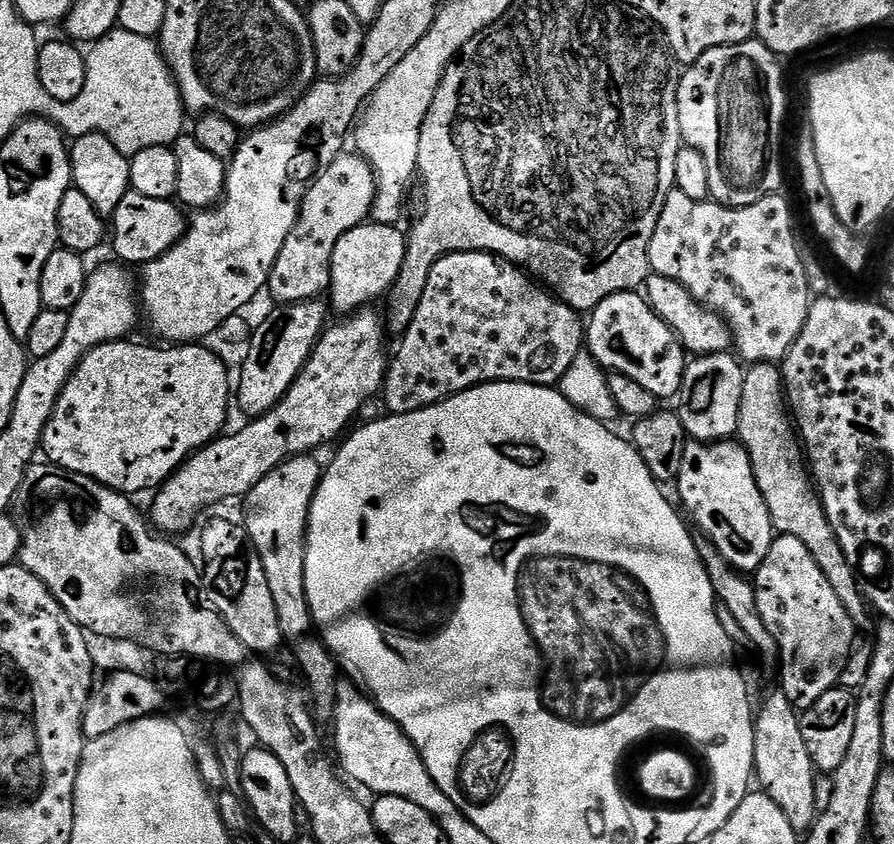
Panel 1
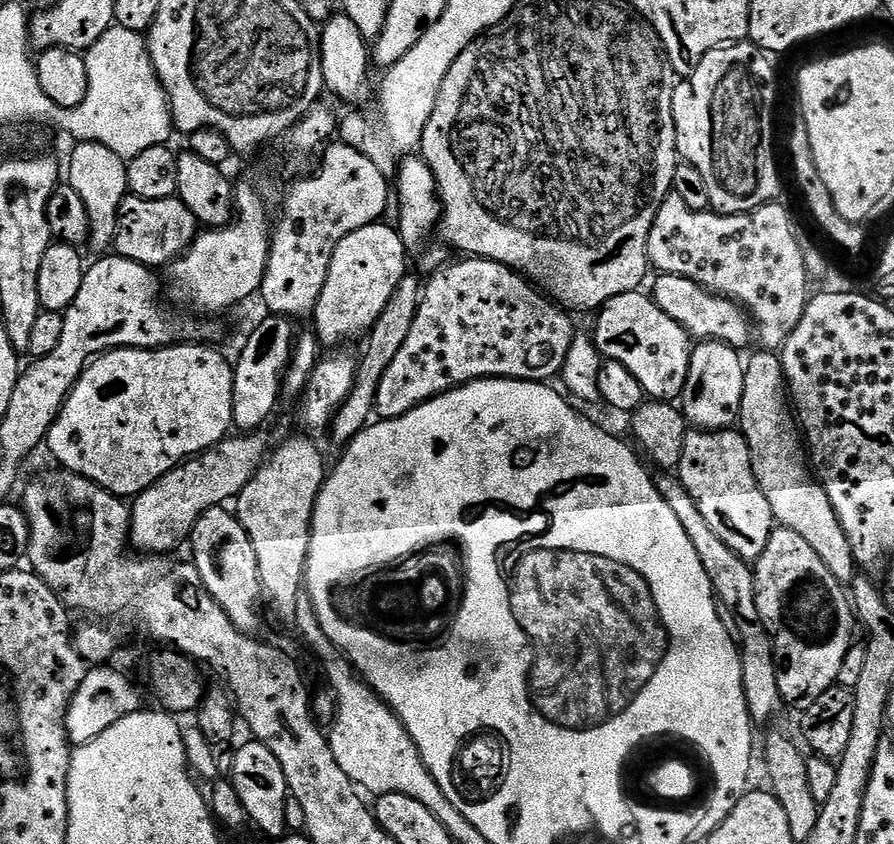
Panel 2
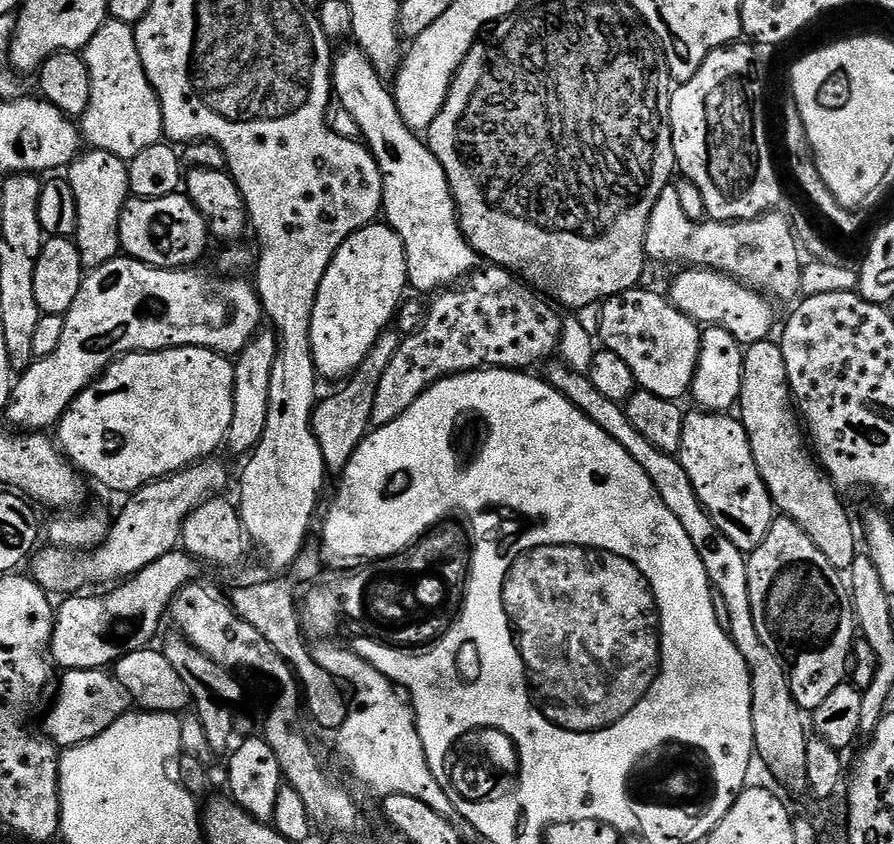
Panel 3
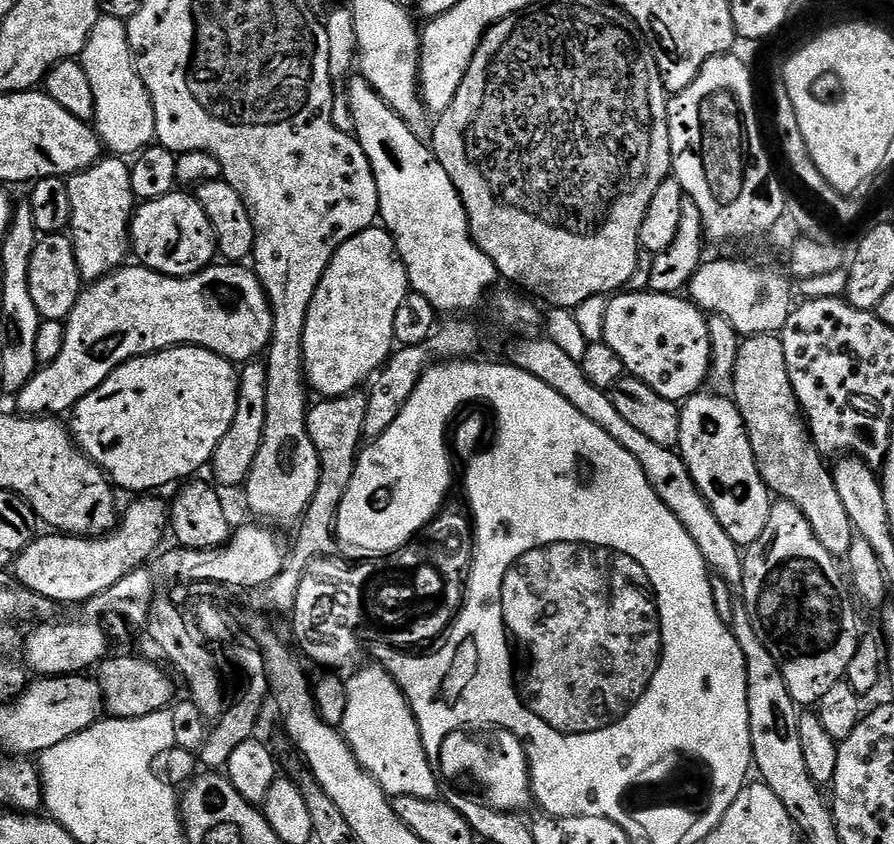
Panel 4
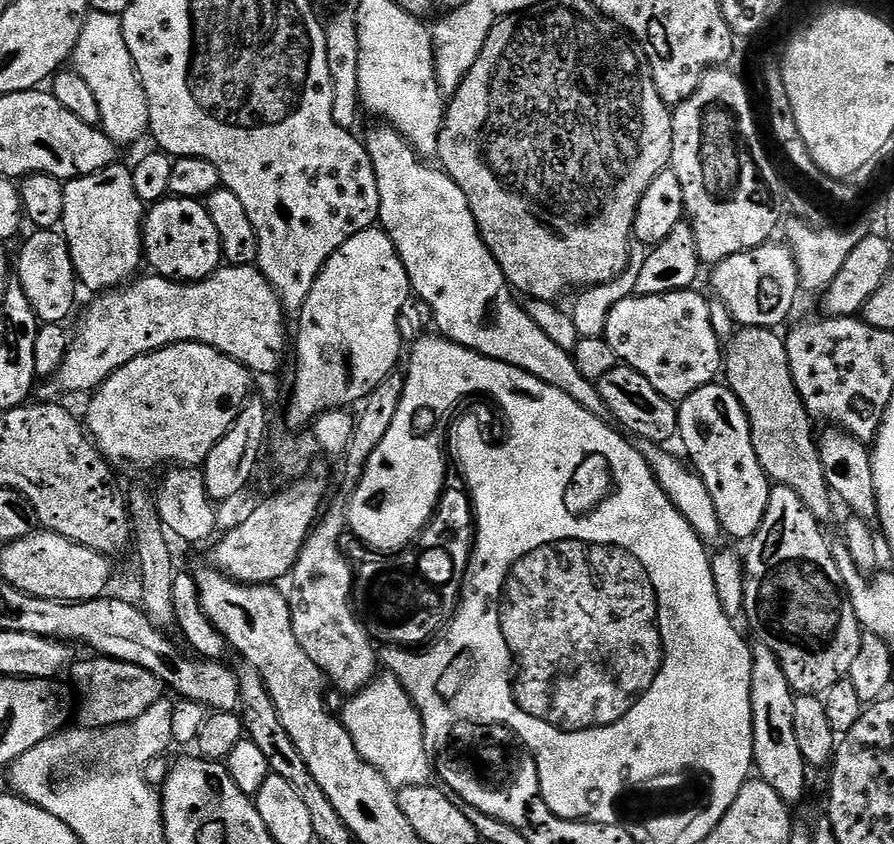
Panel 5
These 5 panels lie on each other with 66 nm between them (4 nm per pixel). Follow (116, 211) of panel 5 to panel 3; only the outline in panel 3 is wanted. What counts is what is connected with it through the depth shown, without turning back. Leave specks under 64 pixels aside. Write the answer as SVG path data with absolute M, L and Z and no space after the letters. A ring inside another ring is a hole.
M88 150L68 165L66 179L74 190L74 202L78 206L74 243L85 269L91 270L121 255L120 215L124 203L130 199L128 165L109 152Z

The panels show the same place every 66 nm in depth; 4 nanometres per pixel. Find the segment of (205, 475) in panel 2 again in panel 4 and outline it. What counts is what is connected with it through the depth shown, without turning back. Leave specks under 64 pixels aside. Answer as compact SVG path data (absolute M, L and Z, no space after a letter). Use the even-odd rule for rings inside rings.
M156 498L133 499L136 501L125 512L123 509L119 527L99 538L67 534L37 535L34 543L26 546L16 559L14 578L22 586L34 590L34 594L51 600L57 606L80 606L84 601L110 590L110 586L130 575L135 568L145 567L161 551L160 543L170 524L170 508L167 503L152 499Z

